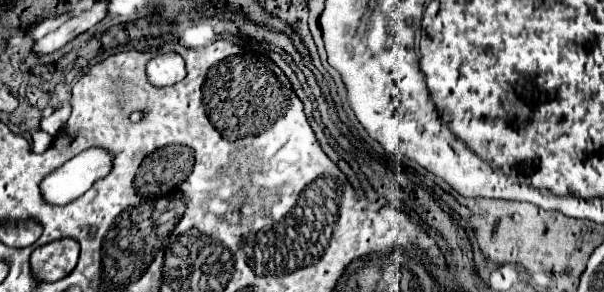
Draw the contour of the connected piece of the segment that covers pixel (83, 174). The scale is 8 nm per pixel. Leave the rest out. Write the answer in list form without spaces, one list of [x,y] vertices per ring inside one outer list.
[[[92,147],[64,163],[40,183],[44,199],[54,205],[66,205],[83,195],[98,179],[112,169],[114,157],[108,149]]]

